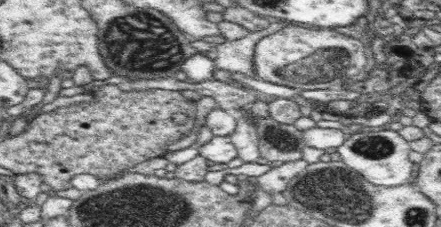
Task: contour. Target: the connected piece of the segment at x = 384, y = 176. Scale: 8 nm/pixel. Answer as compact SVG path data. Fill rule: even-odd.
M363 129L348 138L342 146L338 147L341 162L351 171L362 175L364 179L374 185L396 187L407 184L412 176L414 163L410 161L410 142L407 142L398 131L377 129Z

